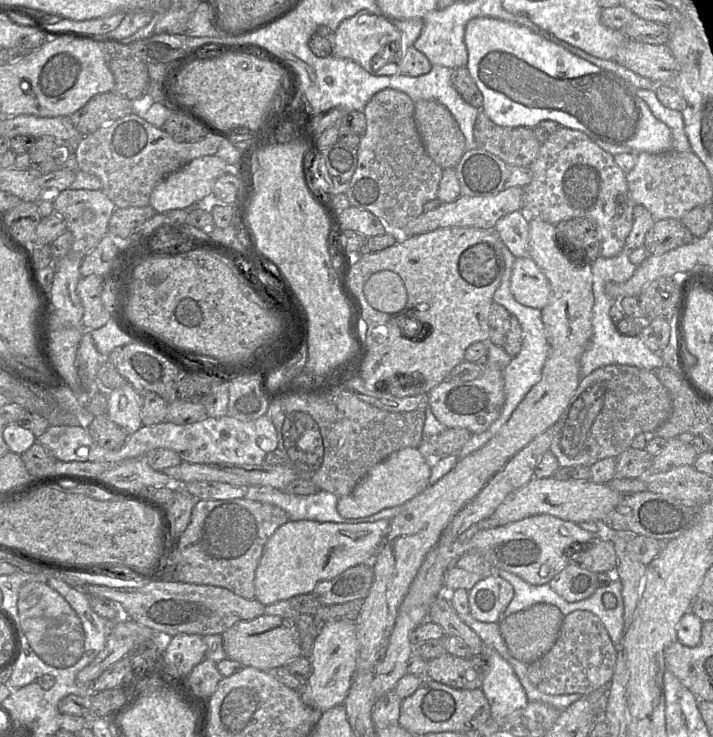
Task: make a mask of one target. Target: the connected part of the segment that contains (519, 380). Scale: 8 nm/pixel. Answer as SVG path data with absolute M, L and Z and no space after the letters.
M505 268L501 283L494 293L493 301L505 307L511 315L517 318L522 330L522 347L520 352L511 358L503 347L497 346L490 341L487 342L487 354L479 361L485 368L503 370L505 403L500 416L487 431L480 434L472 434L471 438L459 451L458 460L480 449L503 427L526 394L540 381L542 370L549 354L549 344L542 321L541 310L524 306L513 297L510 290L511 269Z

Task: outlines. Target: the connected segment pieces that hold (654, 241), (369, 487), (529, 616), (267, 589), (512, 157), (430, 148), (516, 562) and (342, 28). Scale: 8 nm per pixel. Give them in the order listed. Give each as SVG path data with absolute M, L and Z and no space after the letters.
M678 219L655 221L647 232L643 247L650 255L661 255L675 248L687 245L694 236Z
M406 447L373 466L354 490L338 498L337 511L347 519L368 517L394 506L401 506L429 486L432 466L417 448Z
M538 603L503 618L498 624L510 655L524 664L531 664L553 647L563 619L564 615L556 606Z
M389 519L358 524L311 520L288 521L272 534L264 546L254 578L255 599L266 606L279 601L288 601L298 595L310 594L319 582L331 580L350 567L371 562L385 541L390 524Z
M480 111L474 125L476 146L519 167L529 167L537 158L541 144L533 128L506 128L495 124Z
M421 100L414 108L417 130L428 155L443 169L455 168L467 148L454 116L435 100Z
M541 514L530 516L503 526L481 528L466 544L464 553L467 551L477 551L494 566L496 571L505 570L519 576L532 585L543 585L549 583L556 574L570 564L566 554L575 544L588 547L597 536L604 536L604 534L594 534L576 523L565 521L552 515Z
M362 10L356 15L343 20L333 32L334 55L358 63L367 72L377 76L393 76L399 73L399 65L406 52L407 43L402 41L400 31L391 21L382 15L375 15L367 10Z

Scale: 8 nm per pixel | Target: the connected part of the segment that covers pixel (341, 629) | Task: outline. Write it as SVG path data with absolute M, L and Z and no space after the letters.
M334 621L320 625L310 655L312 672L304 683L303 699L321 713L343 705L357 669L358 640L356 626L350 621Z

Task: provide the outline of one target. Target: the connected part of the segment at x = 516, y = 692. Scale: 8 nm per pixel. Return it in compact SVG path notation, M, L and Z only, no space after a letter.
M485 646L484 653L479 656L487 660L481 690L489 702L491 719L501 719L524 708L528 703L528 698L511 665L498 652Z

